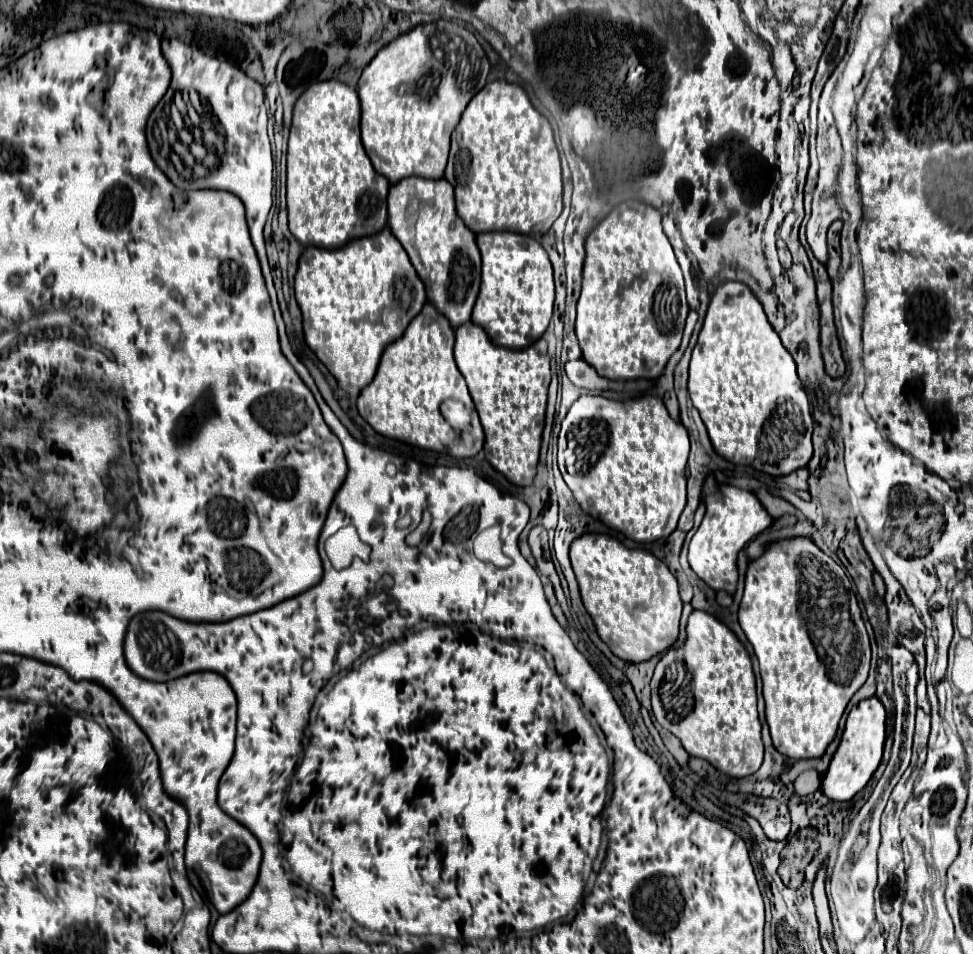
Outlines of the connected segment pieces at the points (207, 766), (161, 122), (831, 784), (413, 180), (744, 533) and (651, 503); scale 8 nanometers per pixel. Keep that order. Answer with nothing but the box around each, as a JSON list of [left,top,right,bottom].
[[106,663,262,915],[146,39,274,257],[822,697,886,801],[388,177,482,329],[688,475,772,591],[558,395,690,543]]

